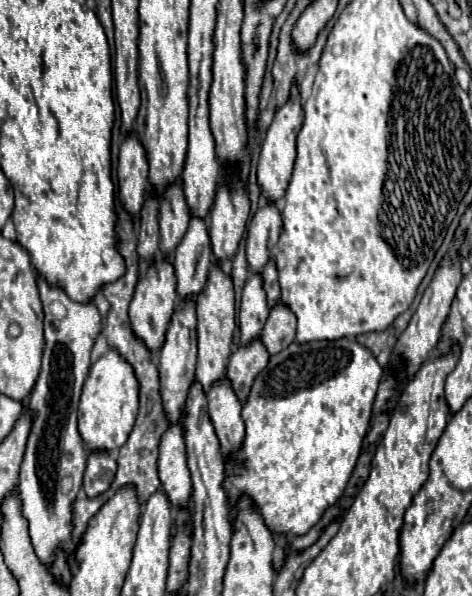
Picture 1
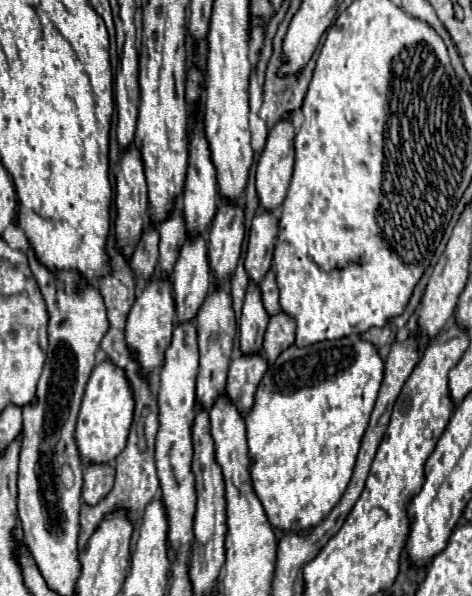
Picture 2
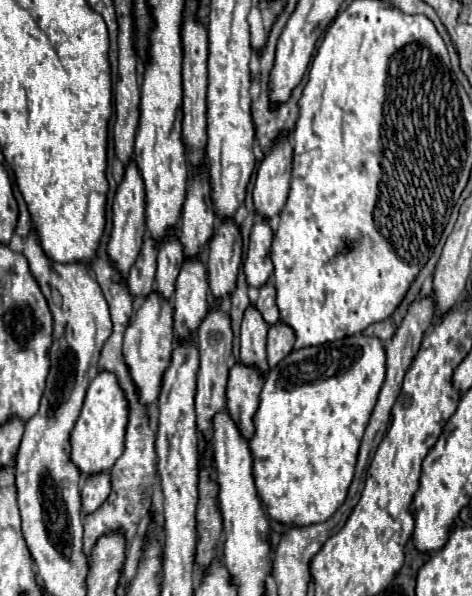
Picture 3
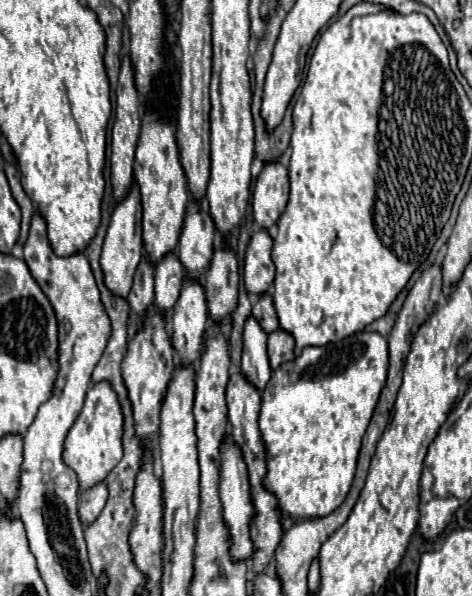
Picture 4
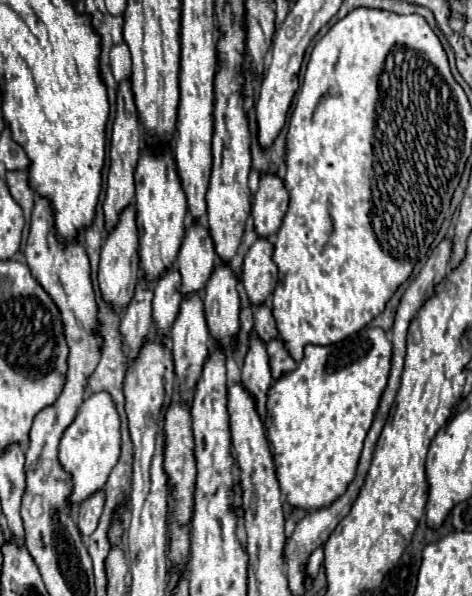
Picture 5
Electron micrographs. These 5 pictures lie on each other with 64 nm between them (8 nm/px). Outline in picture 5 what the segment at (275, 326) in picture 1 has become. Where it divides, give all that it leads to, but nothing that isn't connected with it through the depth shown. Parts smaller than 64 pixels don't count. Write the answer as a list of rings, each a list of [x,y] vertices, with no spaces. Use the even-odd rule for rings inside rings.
[[[276,338],[272,342],[266,344],[268,350],[268,358],[270,358],[270,370],[272,370],[272,378],[278,380],[280,376],[284,376],[284,372],[290,372],[292,368],[296,368],[296,362],[290,358],[290,354],[286,352],[286,348],[282,346],[282,342]]]

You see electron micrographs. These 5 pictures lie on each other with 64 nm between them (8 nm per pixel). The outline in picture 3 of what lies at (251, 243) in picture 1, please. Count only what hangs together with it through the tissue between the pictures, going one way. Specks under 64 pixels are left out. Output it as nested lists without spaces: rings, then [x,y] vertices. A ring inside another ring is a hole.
[[[258,220],[250,234],[250,244],[244,260],[244,274],[248,286],[262,288],[272,278],[272,260],[270,260],[270,244],[272,244],[272,228],[268,220]]]

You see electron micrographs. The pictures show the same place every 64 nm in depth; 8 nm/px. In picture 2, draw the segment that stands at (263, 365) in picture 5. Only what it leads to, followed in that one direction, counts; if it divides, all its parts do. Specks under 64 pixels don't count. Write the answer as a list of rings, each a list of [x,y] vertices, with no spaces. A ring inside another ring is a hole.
[[[250,292],[246,294],[244,308],[242,308],[242,318],[240,318],[240,348],[242,354],[248,352],[260,352],[262,354],[262,342],[264,342],[264,332],[268,326],[268,314],[262,306],[260,292]]]

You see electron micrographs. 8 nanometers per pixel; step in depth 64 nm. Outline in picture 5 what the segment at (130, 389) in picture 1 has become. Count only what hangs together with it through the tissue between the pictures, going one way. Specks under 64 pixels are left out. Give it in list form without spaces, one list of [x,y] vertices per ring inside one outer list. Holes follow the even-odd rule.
[[[106,392],[92,394],[82,402],[74,422],[66,428],[58,446],[58,460],[72,480],[68,508],[80,506],[88,496],[104,488],[110,470],[118,462],[118,456],[120,456],[120,418],[112,402],[112,396]]]

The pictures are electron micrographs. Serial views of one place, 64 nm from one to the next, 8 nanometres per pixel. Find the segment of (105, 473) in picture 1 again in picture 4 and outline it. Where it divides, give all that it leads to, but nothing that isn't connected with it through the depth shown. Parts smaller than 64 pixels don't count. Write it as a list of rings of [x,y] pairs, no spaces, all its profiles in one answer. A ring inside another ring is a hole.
[[[100,482],[94,488],[80,494],[78,516],[84,526],[88,526],[88,524],[92,524],[92,520],[96,520],[96,516],[102,512],[102,508],[106,504],[106,498],[108,498],[108,490],[106,490],[104,482]]]

